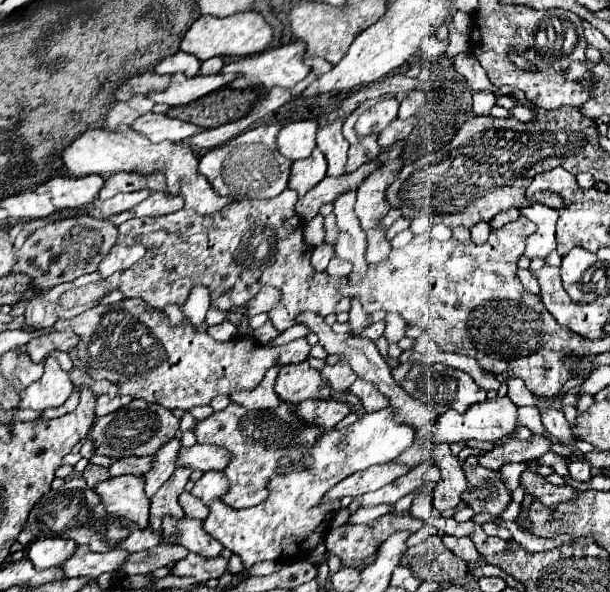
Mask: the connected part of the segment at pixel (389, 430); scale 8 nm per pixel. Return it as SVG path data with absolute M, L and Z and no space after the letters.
M387 407L375 413L365 413L347 429L327 431L325 435L321 435L317 445L309 449L309 455L305 455L305 459L297 463L297 467L293 467L285 475L273 475L273 479L269 481L269 499L257 507L227 507L225 503L221 503L221 495L227 487L225 477L219 471L205 473L191 491L209 507L209 517L203 521L205 531L223 547L237 553L243 559L245 569L249 569L257 561L267 559L289 561L307 557L309 549L313 549L317 541L327 535L329 523L339 511L339 501L319 505L319 499L325 495L325 491L329 491L329 487L333 487L347 475L353 475L371 465L393 461L413 443L415 429L407 423L397 423L395 417L397 411L393 407Z

